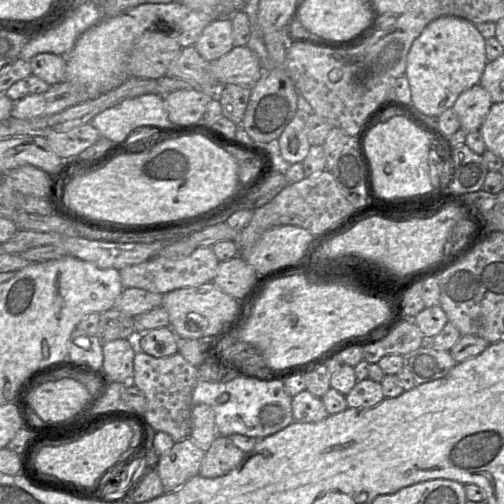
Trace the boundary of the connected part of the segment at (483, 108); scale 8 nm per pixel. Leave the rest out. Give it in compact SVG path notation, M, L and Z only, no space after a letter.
M478 83L463 91L452 108L458 116L461 128L472 132L480 129L492 104L489 92Z

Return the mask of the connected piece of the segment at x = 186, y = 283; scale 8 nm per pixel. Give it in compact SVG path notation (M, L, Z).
M197 247L185 258L171 260L164 257L154 257L140 264L124 267L119 270L119 273L124 288L139 288L164 295L177 289L213 282L219 264L220 261L211 247Z

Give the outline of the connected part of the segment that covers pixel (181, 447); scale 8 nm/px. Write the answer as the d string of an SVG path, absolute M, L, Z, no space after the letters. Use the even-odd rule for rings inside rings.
M187 438L174 444L158 461L156 470L164 492L173 492L200 472L205 451Z

